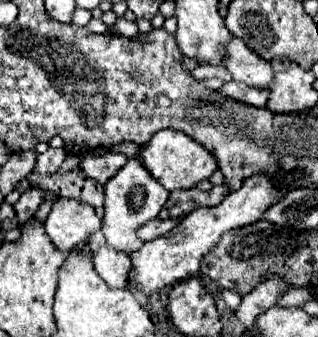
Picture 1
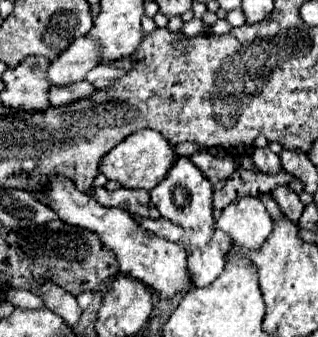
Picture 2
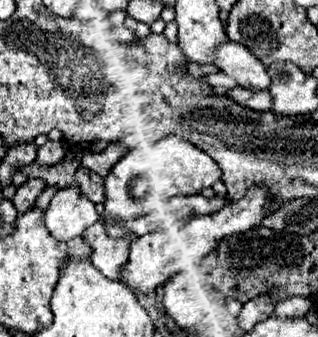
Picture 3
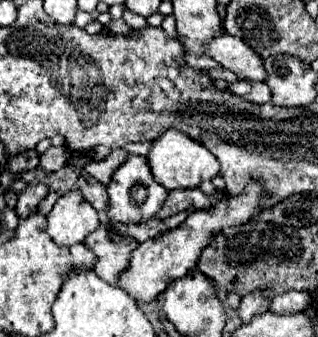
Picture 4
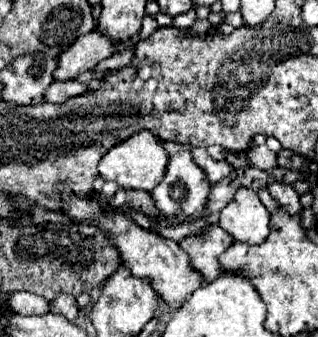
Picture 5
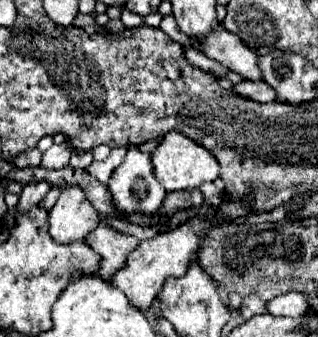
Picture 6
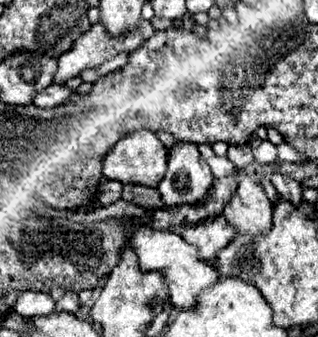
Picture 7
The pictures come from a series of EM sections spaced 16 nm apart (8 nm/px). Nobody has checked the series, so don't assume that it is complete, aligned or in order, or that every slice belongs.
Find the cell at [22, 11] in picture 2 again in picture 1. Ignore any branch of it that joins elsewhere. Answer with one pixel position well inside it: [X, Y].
[273, 25]

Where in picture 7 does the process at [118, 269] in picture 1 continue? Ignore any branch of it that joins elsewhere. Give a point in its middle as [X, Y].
[211, 238]

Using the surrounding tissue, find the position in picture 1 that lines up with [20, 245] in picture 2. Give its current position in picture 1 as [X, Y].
[297, 245]

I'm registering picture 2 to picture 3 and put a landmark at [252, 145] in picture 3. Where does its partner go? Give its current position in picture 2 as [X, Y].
[67, 138]

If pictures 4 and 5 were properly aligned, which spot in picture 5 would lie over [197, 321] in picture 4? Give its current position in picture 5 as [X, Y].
[120, 321]

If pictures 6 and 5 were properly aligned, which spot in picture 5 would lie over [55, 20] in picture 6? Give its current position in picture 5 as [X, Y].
[262, 20]

